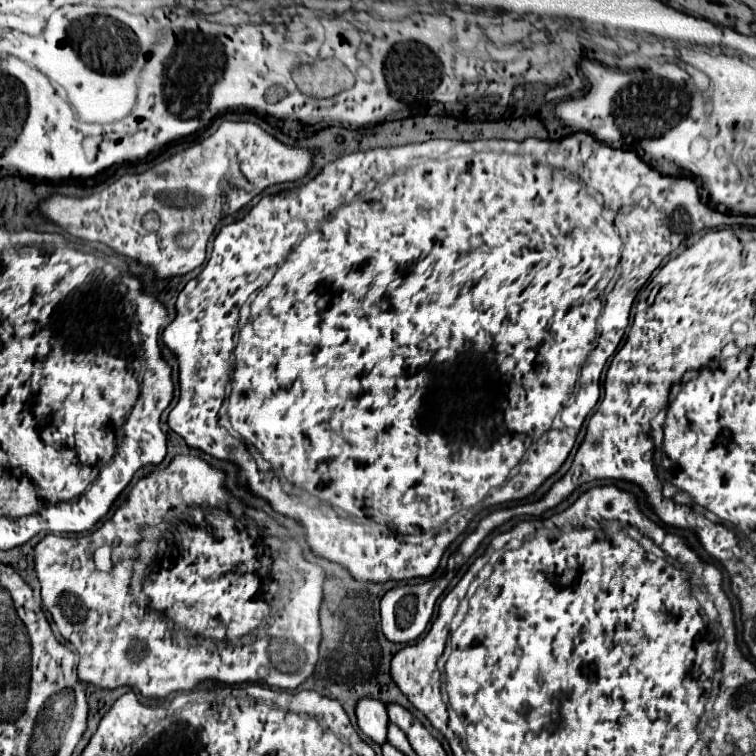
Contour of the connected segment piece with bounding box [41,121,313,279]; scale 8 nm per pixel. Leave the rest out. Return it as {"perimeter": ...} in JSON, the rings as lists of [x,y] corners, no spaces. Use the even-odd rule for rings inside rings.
{"perimeter":[[[225,121],[217,129],[215,135],[205,139],[199,145],[193,145],[185,149],[183,153],[173,155],[171,159],[155,165],[153,169],[141,173],[141,175],[123,175],[117,179],[111,187],[107,187],[101,193],[95,193],[91,197],[61,197],[53,195],[45,203],[41,203],[41,213],[57,223],[63,231],[71,233],[73,237],[87,239],[87,241],[103,241],[109,247],[117,249],[117,253],[137,259],[139,263],[151,265],[159,279],[173,277],[173,275],[185,275],[193,267],[199,267],[205,261],[205,247],[207,239],[211,237],[215,225],[225,217],[239,211],[243,205],[247,205],[255,195],[259,195],[263,189],[275,183],[285,181],[297,181],[311,169],[311,157],[313,153],[309,149],[299,147],[287,147],[279,143],[275,137],[265,133],[255,123],[235,123]],[[147,211],[155,211],[161,219],[161,227],[157,233],[149,233],[143,229],[141,219]]]}

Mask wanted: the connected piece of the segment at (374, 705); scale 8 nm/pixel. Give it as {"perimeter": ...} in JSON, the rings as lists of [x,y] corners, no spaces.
{"perimeter":[[[375,699],[357,701],[355,715],[357,715],[359,729],[367,737],[371,737],[379,745],[387,739],[387,723],[389,723],[389,717],[387,717],[387,711],[385,711],[385,703],[375,701]]]}

